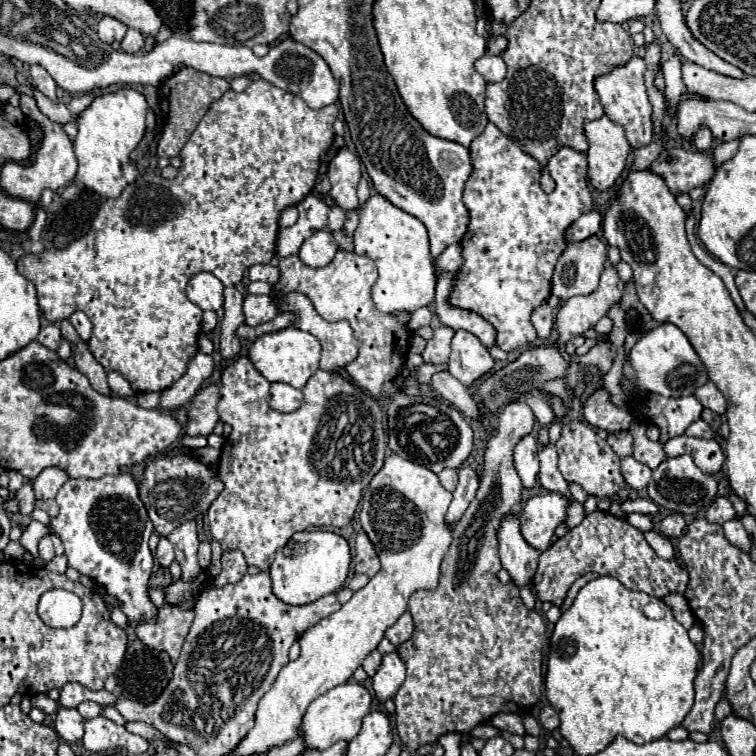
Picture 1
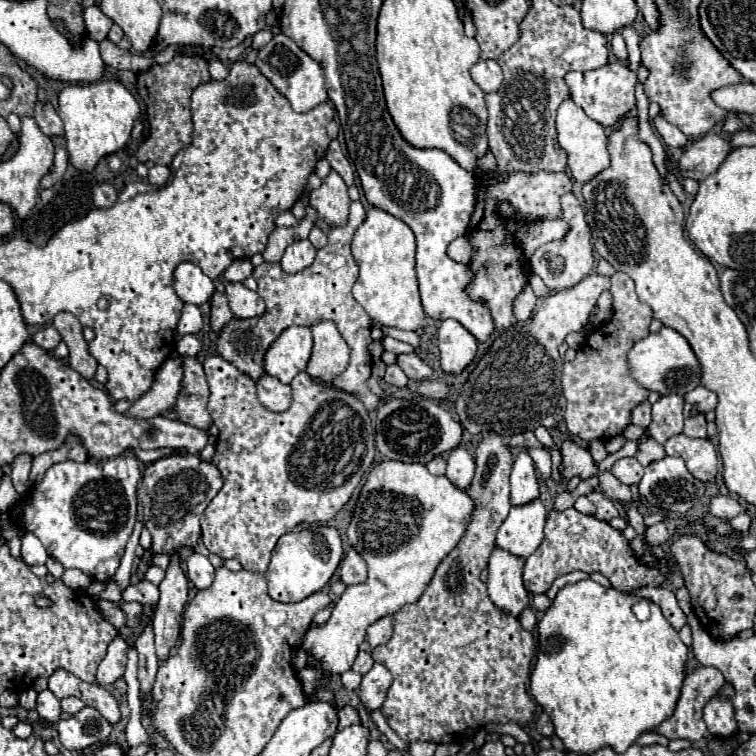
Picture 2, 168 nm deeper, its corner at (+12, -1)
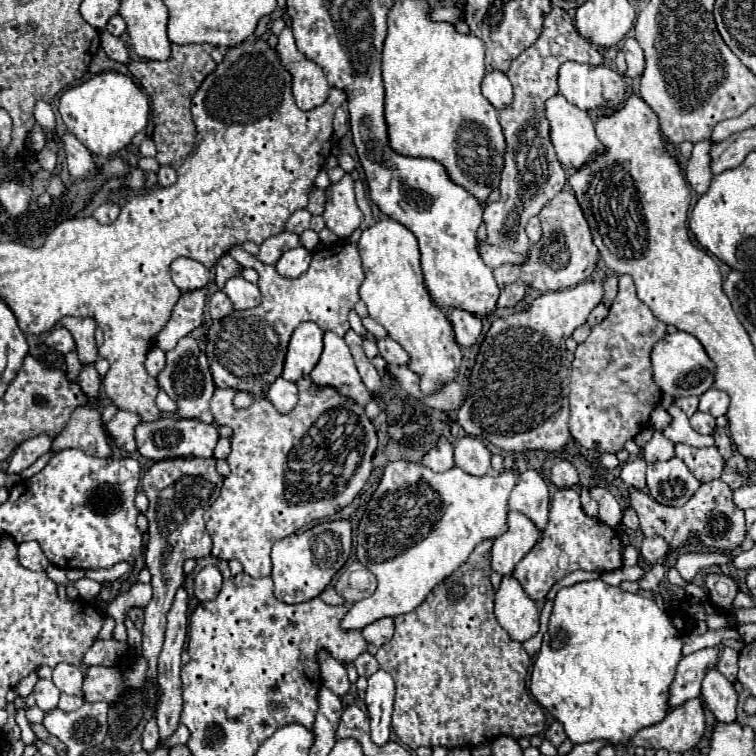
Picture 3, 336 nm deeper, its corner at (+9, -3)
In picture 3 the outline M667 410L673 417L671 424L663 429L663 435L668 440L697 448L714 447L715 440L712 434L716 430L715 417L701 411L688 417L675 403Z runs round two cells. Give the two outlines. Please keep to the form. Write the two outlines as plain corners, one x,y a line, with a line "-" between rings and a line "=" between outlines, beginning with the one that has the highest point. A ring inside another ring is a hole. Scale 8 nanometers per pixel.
675,403
667,410
671,417
673,417
671,424
663,429
663,435
668,440
675,444
687,444
697,448
714,447
714,436
699,434
699,432
695,431
691,423
689,423
689,417
=
701,411
695,412
693,416
689,417
689,423
691,423
692,428
699,434
704,435
712,435
714,433
714,430
716,430
715,422
715,417

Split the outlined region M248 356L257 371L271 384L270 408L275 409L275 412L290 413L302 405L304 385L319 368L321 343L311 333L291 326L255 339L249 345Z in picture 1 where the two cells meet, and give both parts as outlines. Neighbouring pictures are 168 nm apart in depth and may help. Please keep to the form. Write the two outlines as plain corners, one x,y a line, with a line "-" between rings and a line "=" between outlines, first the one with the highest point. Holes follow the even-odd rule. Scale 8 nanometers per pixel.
286,327
274,333
258,337
249,345
249,358
267,381
272,384
284,382
292,387
303,390
304,385
319,368
321,358
321,343
311,333
298,327
=
275,382
269,388
269,404
275,412
290,413
297,411
303,403
303,390
288,383

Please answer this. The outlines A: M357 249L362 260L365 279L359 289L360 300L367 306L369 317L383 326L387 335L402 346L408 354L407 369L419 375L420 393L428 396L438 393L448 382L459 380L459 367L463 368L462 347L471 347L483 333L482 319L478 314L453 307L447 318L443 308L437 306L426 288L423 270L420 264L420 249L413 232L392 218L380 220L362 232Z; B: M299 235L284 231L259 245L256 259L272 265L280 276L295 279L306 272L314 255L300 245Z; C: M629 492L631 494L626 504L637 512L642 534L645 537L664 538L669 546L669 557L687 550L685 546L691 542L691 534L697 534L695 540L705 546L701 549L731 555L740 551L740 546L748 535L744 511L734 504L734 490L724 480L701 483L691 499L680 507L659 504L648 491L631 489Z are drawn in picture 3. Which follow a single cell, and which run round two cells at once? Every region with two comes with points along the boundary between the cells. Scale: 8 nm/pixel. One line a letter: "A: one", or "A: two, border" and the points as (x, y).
A: two, border (447, 319), (452, 323), (454, 338), (462, 346)
B: two, border (299, 245), (288, 249), (273, 266)
C: one

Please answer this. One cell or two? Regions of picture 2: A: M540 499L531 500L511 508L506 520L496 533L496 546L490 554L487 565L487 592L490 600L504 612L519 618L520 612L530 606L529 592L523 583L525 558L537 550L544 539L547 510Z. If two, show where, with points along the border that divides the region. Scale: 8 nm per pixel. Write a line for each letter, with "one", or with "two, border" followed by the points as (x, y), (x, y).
A: two, border (496, 545), (510, 552), (524, 559)

